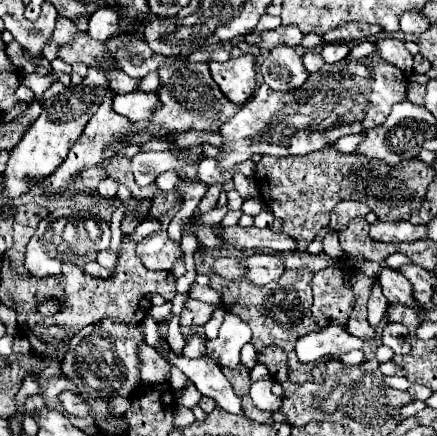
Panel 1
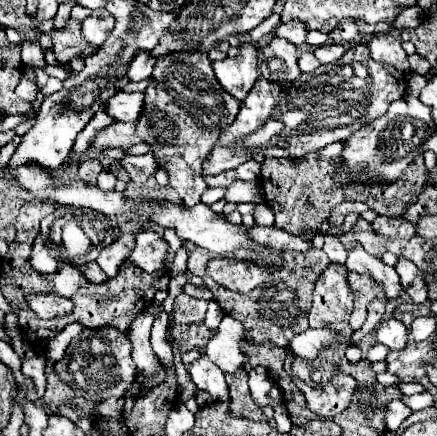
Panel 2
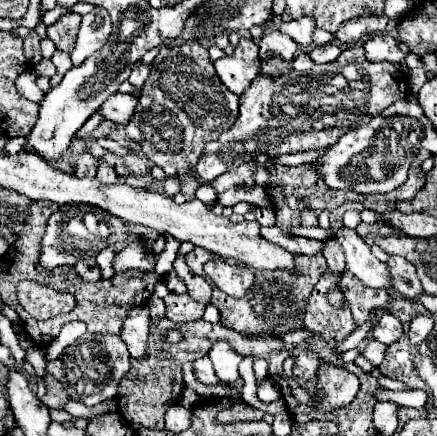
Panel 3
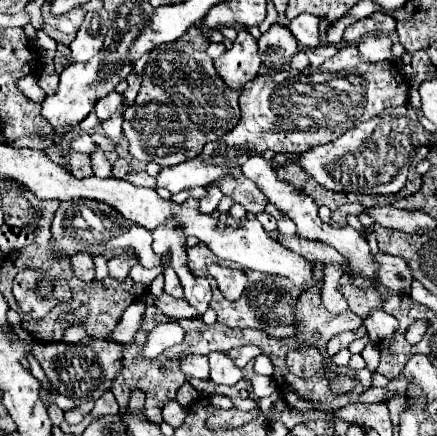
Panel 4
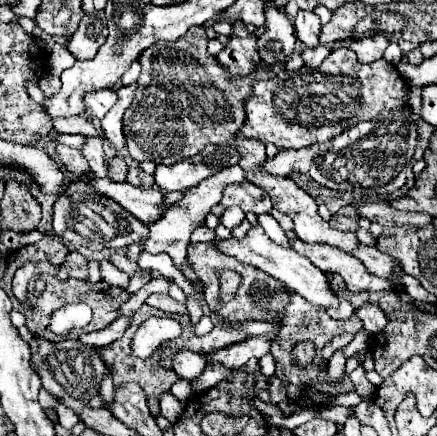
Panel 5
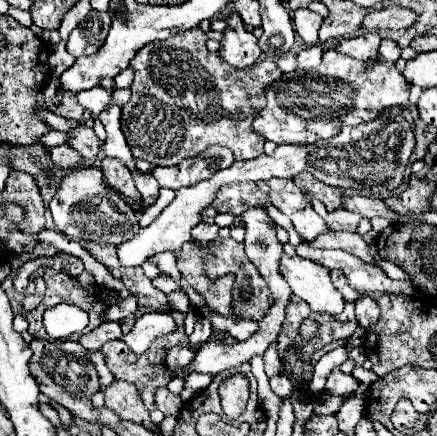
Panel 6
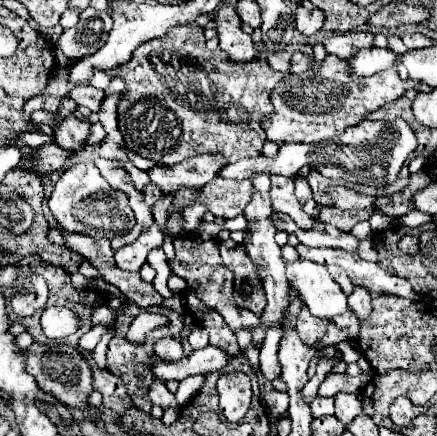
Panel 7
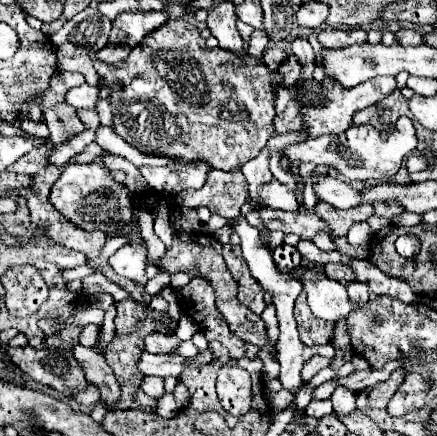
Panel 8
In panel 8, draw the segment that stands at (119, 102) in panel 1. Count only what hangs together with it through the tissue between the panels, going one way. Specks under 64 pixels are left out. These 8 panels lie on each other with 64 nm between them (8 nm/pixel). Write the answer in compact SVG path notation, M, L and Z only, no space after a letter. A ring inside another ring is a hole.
M88 84L70 88L66 94L66 104L70 104L76 110L78 108L94 108L96 100L98 100L98 92L100 92L100 88L88 86Z

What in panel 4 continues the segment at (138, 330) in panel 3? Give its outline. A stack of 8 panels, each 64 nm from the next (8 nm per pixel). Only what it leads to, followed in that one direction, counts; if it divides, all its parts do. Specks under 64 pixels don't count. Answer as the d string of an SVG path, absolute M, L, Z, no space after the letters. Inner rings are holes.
M144 302L130 304L126 308L126 312L122 314L120 322L116 324L116 328L112 330L112 334L106 340L114 340L114 342L134 342L134 334L140 328L142 314L144 314Z

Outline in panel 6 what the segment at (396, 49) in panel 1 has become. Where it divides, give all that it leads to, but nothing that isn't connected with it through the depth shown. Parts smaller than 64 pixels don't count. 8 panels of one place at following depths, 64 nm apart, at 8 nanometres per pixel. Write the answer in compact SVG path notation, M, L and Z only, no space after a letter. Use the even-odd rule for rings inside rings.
M364 32L364 34L354 36L354 38L338 40L334 50L338 50L340 54L346 54L350 58L364 60L364 58L376 56L378 46L380 46L380 34L378 32Z

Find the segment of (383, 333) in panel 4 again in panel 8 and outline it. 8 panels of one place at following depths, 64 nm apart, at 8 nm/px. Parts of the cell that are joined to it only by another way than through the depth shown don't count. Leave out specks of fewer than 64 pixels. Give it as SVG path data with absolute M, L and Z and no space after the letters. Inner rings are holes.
M354 280L354 282L348 282L346 284L346 290L348 290L348 296L350 296L350 300L356 300L356 302L360 302L362 306L368 302L368 298L370 298L370 292L368 292L368 284L360 284L358 280Z

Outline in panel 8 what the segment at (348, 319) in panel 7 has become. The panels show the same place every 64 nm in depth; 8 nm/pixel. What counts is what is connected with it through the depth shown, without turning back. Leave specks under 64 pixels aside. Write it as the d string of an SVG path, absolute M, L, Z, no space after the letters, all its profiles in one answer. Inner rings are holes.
M342 318L336 322L332 346L334 346L334 350L340 350L344 354L344 362L350 362L352 360L352 348L350 347L348 334L346 334L346 318Z

